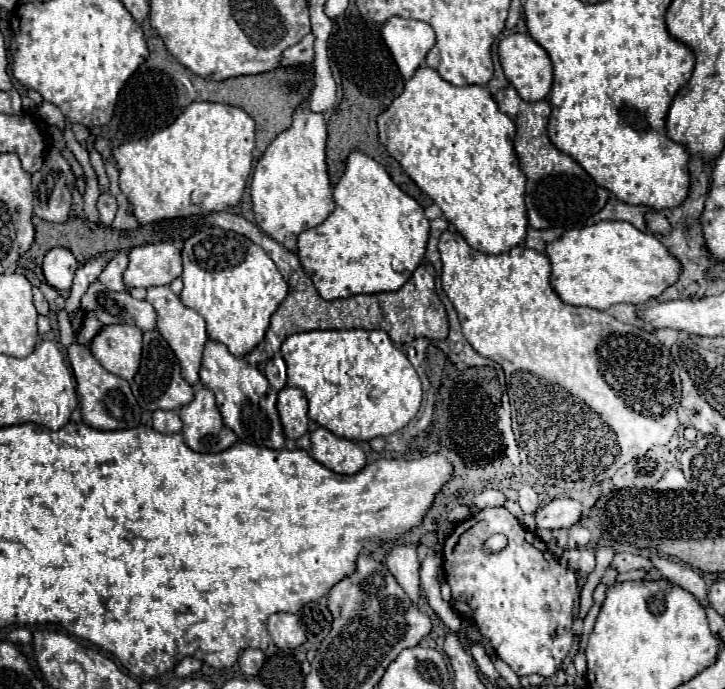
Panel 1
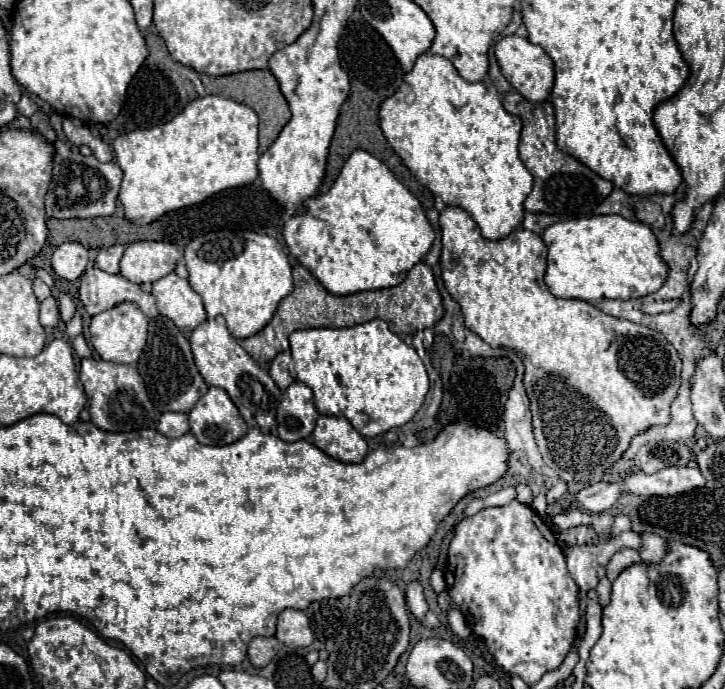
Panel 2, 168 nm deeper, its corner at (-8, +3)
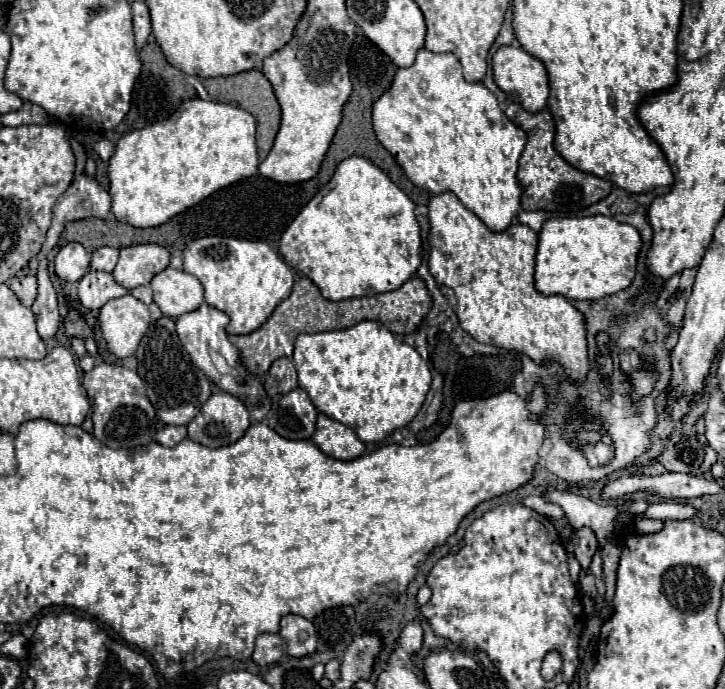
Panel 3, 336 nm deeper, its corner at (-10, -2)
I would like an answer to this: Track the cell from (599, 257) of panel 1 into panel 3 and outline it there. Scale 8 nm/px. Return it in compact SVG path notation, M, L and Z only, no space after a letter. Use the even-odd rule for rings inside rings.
M596 214L584 218L550 218L542 224L536 250L534 288L544 294L560 294L568 300L598 300L624 290L636 274L636 258L642 240L636 228Z

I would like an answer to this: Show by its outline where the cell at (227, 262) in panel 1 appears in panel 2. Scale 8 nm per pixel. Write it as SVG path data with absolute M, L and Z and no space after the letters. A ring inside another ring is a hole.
M214 231L196 237L186 245L184 261L190 273L190 287L202 297L208 317L222 315L236 339L262 331L278 303L294 291L290 263L282 245L274 237L254 231Z

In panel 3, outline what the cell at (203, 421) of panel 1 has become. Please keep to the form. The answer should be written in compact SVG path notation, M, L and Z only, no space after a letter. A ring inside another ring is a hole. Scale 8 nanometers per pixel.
M216 390L188 424L188 438L218 448L240 440L248 426L250 420L244 402L230 392Z

